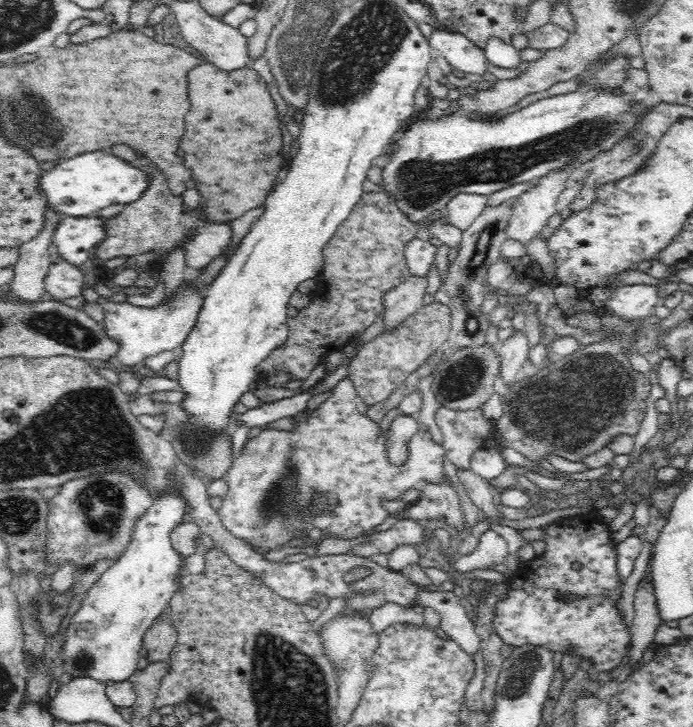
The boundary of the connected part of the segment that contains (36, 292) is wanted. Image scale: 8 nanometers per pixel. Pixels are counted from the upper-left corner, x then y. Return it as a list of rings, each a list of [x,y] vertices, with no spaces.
[[[45,212],[45,227],[36,236],[17,246],[18,256],[10,266],[12,278],[6,284],[12,301],[28,302],[45,298],[44,276],[48,265],[54,263],[51,260],[49,234],[60,217],[58,212]]]

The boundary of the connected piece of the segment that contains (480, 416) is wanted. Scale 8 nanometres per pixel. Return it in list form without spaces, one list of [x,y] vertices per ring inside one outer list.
[[[440,407],[434,420],[442,434],[445,462],[451,462],[454,468],[470,469],[472,452],[494,439],[495,423],[485,417],[481,407],[468,410]]]

